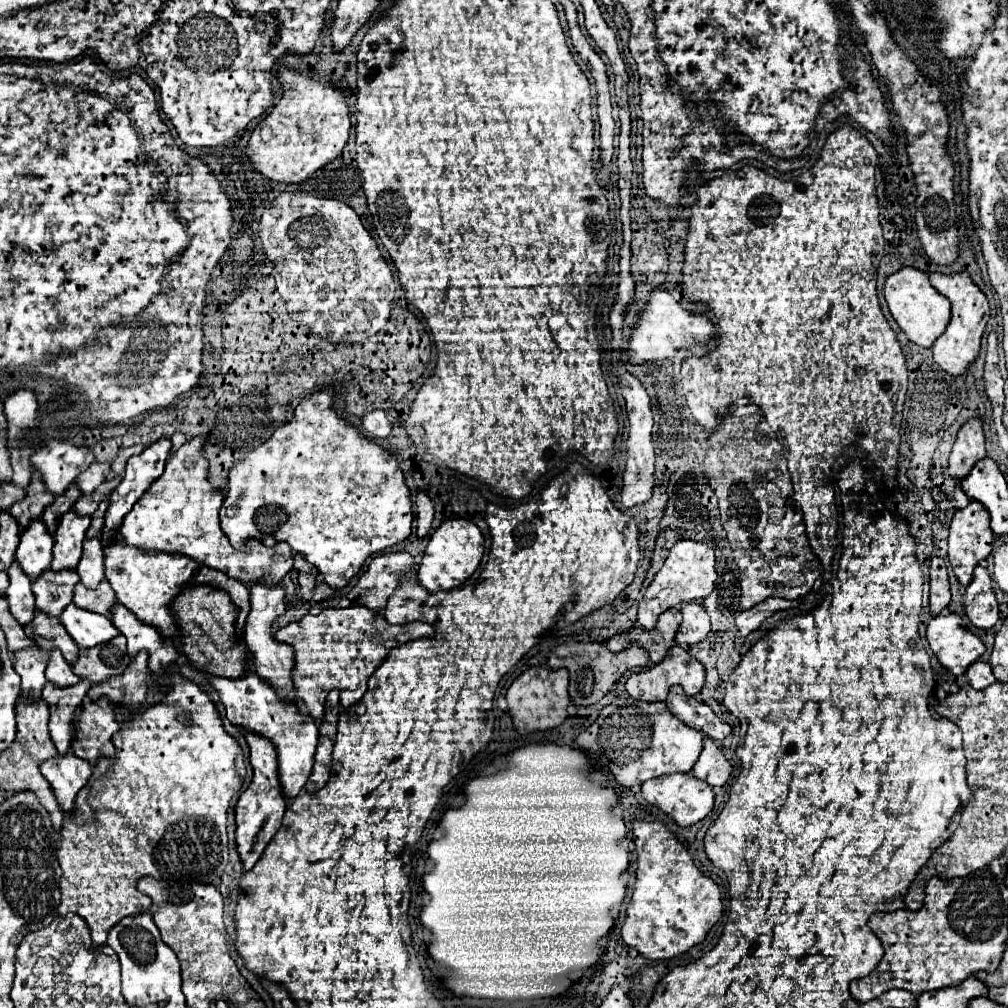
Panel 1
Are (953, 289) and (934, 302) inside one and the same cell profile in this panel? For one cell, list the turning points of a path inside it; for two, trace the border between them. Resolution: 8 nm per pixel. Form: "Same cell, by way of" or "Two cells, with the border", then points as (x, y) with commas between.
Two cells, with the border (928, 273), (932, 287), (938, 293), (946, 296), (951, 303), (950, 322), (944, 333), (934, 341), (931, 348)

